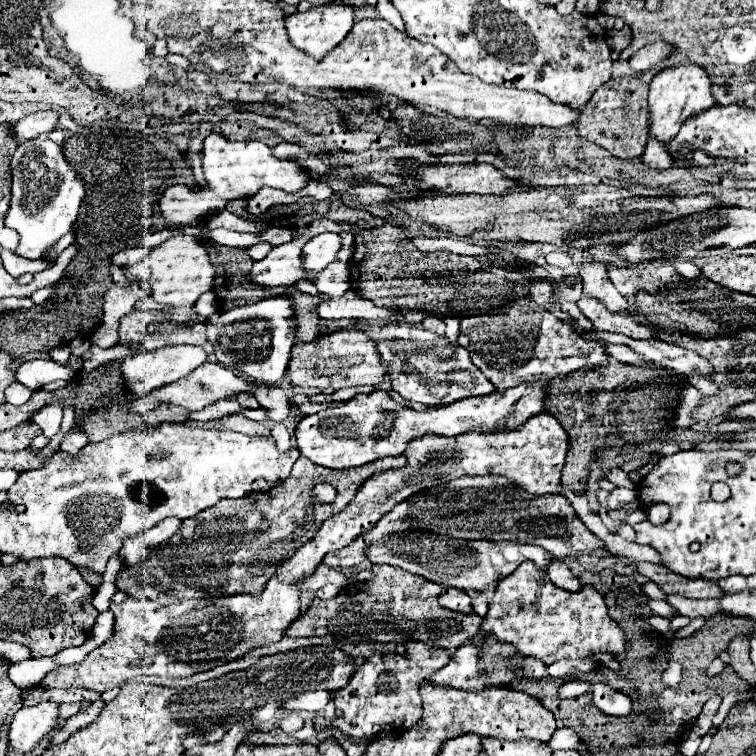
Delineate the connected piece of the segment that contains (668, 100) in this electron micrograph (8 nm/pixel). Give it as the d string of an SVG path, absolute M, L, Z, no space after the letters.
M690 60L664 68L660 70L650 84L650 98L648 98L648 108L650 108L650 134L658 138L662 144L670 142L682 126L682 120L702 112L704 108L710 108L714 104L712 92L710 92L710 78L708 72Z

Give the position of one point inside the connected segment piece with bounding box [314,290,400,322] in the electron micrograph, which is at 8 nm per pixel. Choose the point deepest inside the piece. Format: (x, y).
(350, 305)

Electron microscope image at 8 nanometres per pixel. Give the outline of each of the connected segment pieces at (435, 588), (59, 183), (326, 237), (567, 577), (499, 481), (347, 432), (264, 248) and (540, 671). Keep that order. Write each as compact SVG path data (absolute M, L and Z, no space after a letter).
M374 566L372 578L346 586L336 598L318 608L310 606L290 624L290 636L324 636L336 642L382 642L408 644L424 642L442 648L450 658L456 650L472 642L482 628L478 614L458 614L438 606L440 586L418 574L410 574L398 566Z
M46 136L26 140L18 146L12 156L12 200L4 218L6 226L20 234L18 256L38 260L46 246L58 242L60 236L72 228L80 202L86 196L86 182L80 176L80 166L82 164L70 162L62 148Z
M324 232L306 242L302 248L302 262L306 270L320 272L330 262L336 260L338 252L342 250L342 236L336 232Z
M550 560L546 566L546 574L548 574L550 582L554 582L554 586L558 586L558 588L564 588L570 592L576 592L578 588L582 588L578 578L570 572L566 562L562 562L562 560Z
M474 476L458 478L428 490L422 490L400 504L396 504L378 524L354 538L348 546L338 552L324 556L322 564L332 568L352 568L366 558L366 548L380 542L386 536L406 532L406 530L426 530L434 534L448 534L450 538L464 540L516 540L522 544L536 544L548 550L554 558L574 556L578 552L590 552L604 548L604 542L596 538L576 516L570 502L562 494L544 494L532 496L520 492L520 488L506 478L492 476Z
M544 382L518 384L514 388L496 390L486 396L474 396L456 400L452 404L440 404L436 408L426 408L422 412L414 408L402 408L386 390L376 388L370 394L356 394L354 398L342 402L340 406L322 408L316 414L304 416L294 436L298 440L298 450L302 456L310 458L314 464L342 470L356 468L374 462L384 456L402 456L406 446L426 434L436 436L458 436L464 432L496 432L500 428L514 430L522 426L532 416L546 410L546 386Z
M260 242L260 244L254 244L248 248L248 254L252 260L262 260L262 256L266 256L270 252L272 244L270 242Z
M522 656L520 658L522 662L522 678L548 678L548 668L546 664L542 664L538 658L528 658L528 656Z

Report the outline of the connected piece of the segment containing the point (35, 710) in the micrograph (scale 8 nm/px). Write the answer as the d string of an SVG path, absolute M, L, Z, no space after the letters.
M40 702L16 712L10 724L10 746L18 754L30 754L42 738L58 726L60 704Z

